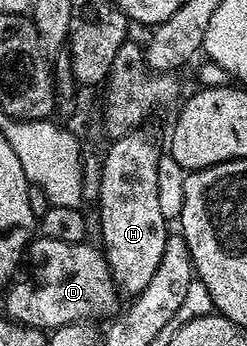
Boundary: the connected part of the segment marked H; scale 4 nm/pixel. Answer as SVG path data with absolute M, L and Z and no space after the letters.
M149 126L136 128L126 136L108 145L105 161L100 161L101 185L95 197L101 203L100 247L109 263L113 282L122 293L141 292L155 278L159 258L167 238L171 235L163 213L159 211L159 158L163 148L157 145L157 136Z

